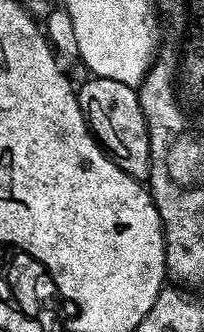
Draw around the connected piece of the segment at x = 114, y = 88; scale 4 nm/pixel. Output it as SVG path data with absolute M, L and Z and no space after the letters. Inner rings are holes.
M91 76L89 80L83 85L79 84L76 92L90 132L125 173L137 181L145 182L150 175L150 136L137 88L116 83L116 79Z

